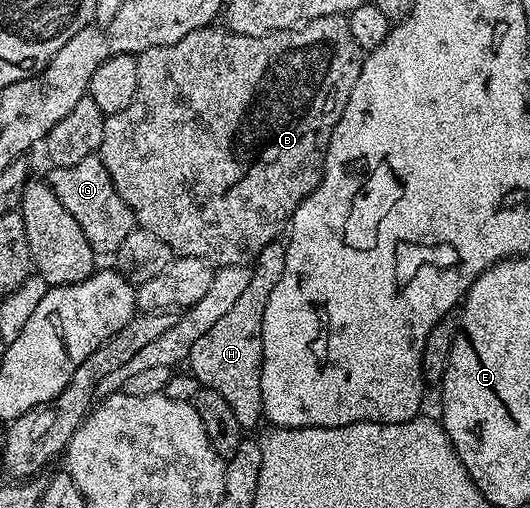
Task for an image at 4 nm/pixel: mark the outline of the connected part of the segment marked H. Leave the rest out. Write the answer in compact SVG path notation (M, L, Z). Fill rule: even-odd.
M281 241L269 242L257 258L253 259L250 279L245 291L236 299L236 305L228 311L196 344L188 359L189 373L194 375L199 387L220 392L231 406L243 431L250 432L254 425L263 421L260 376L262 375L262 325L264 308L268 308L268 296L280 276L284 276L286 248Z

